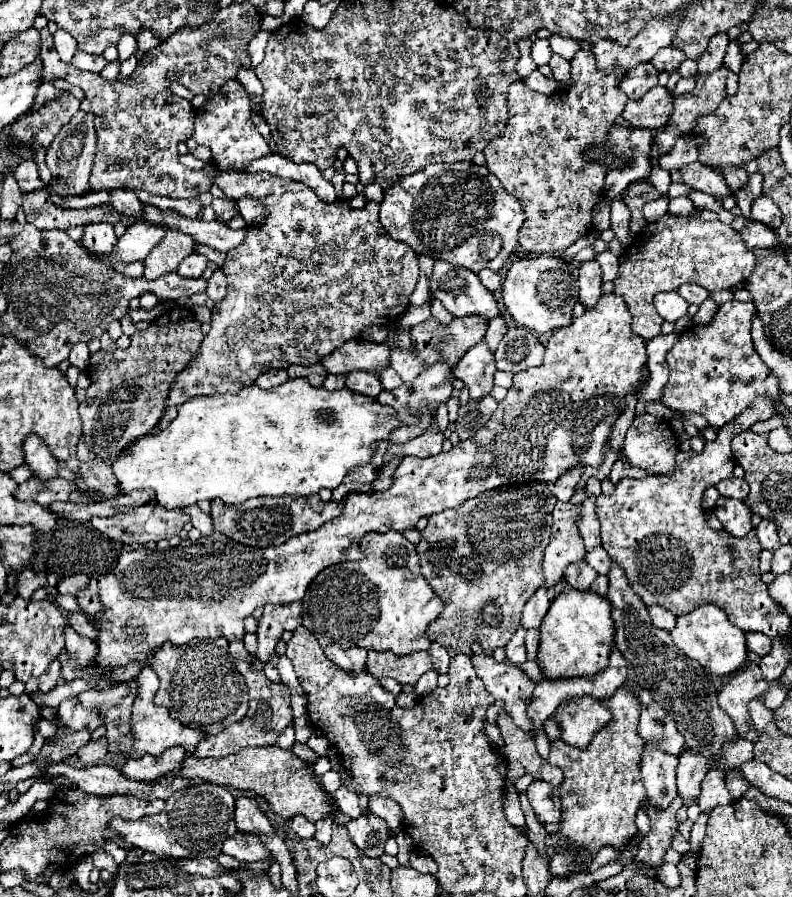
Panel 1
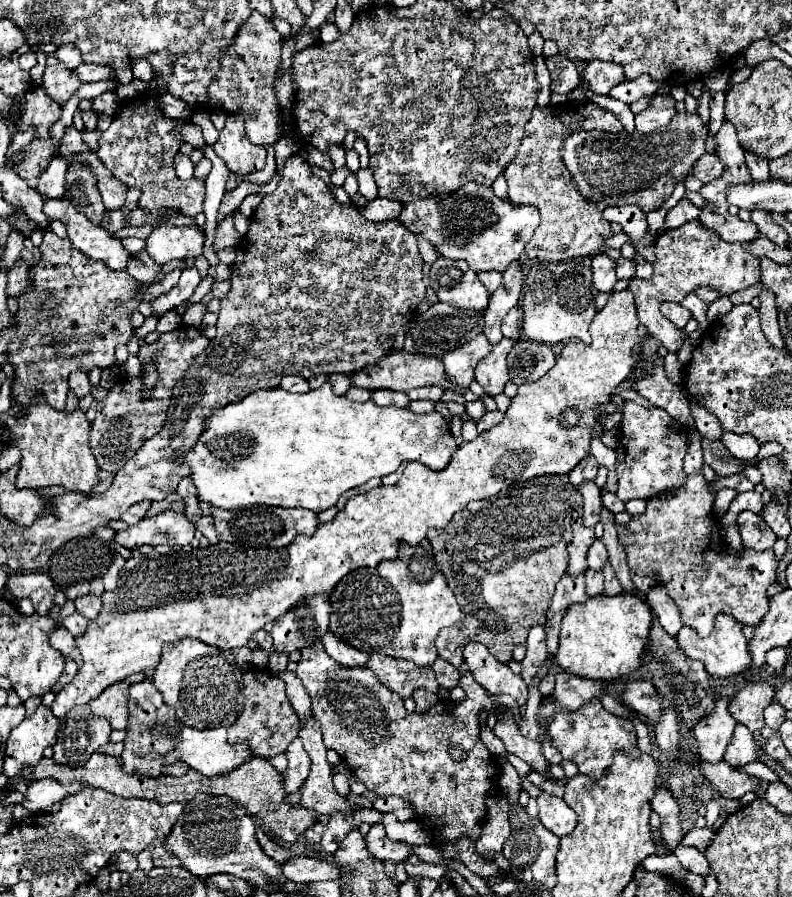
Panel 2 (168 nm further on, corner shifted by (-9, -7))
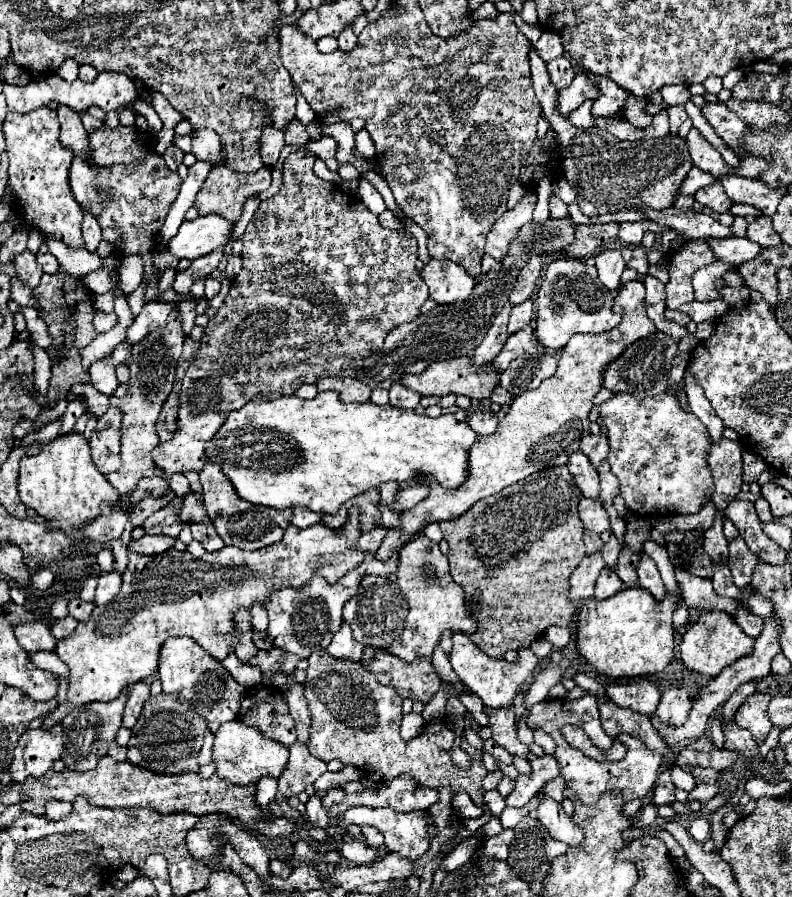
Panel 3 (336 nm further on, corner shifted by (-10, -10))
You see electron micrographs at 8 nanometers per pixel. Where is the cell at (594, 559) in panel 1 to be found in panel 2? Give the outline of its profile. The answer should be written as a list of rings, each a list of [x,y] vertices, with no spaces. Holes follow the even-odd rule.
[[[595,539],[595,543],[589,547],[589,553],[587,553],[587,561],[589,561],[589,569],[603,569],[605,561],[607,561],[607,551],[605,551],[605,545],[601,539]]]

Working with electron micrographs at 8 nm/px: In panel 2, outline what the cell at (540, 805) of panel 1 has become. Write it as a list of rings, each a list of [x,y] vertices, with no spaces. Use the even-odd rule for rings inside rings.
[[[541,793],[537,797],[537,805],[539,805],[539,821],[557,837],[563,837],[575,829],[577,815],[561,797]]]

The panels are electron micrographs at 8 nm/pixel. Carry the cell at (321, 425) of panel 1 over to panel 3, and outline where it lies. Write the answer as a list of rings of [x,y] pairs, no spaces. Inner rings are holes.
[[[330,390],[330,392],[318,392],[318,396],[314,400],[302,400],[298,396],[284,396],[284,398],[278,398],[274,402],[262,402],[262,404],[248,402],[240,410],[234,410],[228,416],[228,420],[224,422],[224,426],[216,432],[216,436],[206,444],[206,456],[208,456],[208,460],[212,460],[212,462],[222,466],[224,474],[234,484],[238,496],[242,500],[252,502],[252,504],[262,504],[262,506],[280,508],[280,510],[282,508],[292,508],[292,506],[306,506],[306,508],[310,508],[312,512],[318,512],[318,514],[336,514],[338,508],[344,502],[348,502],[350,498],[354,498],[358,494],[364,494],[370,488],[380,488],[384,482],[398,482],[398,494],[392,500],[392,504],[388,504],[388,506],[394,512],[404,512],[404,510],[414,508],[420,500],[424,500],[430,494],[428,482],[422,480],[420,476],[436,476],[436,480],[442,486],[450,486],[450,488],[460,488],[460,484],[464,484],[464,480],[468,478],[468,452],[470,452],[470,446],[476,442],[476,438],[478,438],[478,434],[470,428],[470,424],[458,422],[454,418],[454,414],[440,414],[438,418],[430,418],[426,414],[424,416],[416,416],[412,410],[392,408],[390,404],[388,406],[378,406],[378,404],[372,404],[372,402],[366,402],[366,404],[342,402],[338,392]]]

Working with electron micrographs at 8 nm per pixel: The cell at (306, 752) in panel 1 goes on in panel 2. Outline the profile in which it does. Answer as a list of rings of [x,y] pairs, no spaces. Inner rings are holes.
[[[299,737],[287,747],[287,761],[289,761],[289,767],[285,771],[283,785],[287,793],[295,793],[305,781],[305,777],[309,775],[309,765],[311,765],[311,759],[303,749],[303,743],[299,741]]]

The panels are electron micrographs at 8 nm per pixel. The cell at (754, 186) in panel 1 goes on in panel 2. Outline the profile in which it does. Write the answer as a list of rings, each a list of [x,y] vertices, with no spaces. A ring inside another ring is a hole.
[[[745,153],[745,161],[747,161],[747,167],[751,171],[753,181],[767,181],[767,179],[771,179],[769,177],[769,161],[767,159],[751,155],[751,153]]]

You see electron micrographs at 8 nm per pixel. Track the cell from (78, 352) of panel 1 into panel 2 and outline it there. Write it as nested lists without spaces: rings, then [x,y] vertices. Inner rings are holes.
[[[77,371],[75,375],[69,375],[69,387],[77,393],[77,397],[83,397],[89,393],[91,383],[89,383],[89,373]]]

